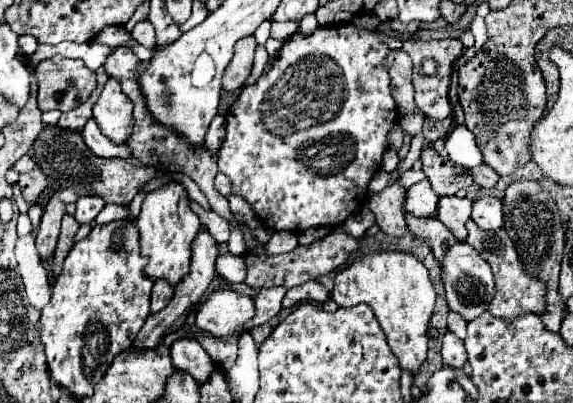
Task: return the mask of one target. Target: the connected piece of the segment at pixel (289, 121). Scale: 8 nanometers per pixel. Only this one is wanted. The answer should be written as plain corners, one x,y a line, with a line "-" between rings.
352,23
346,25
334,25
334,27
318,27
312,35
304,37
300,33
294,33
282,47
280,55
272,61
272,65
260,75
260,79
254,85
246,85
234,105
230,107
226,115
226,139
220,147
218,153
218,169
230,177
232,183
232,193
240,195
246,199
256,215
260,217
262,225
268,231
292,231
292,233
302,233
310,227
334,227
340,225
346,217
354,215
366,201
368,195
368,181
370,177
380,169
380,159
382,153
388,149
388,131
398,119
396,113
396,103
390,95
390,77
382,65
386,57
388,45
382,43
374,31
358,29

